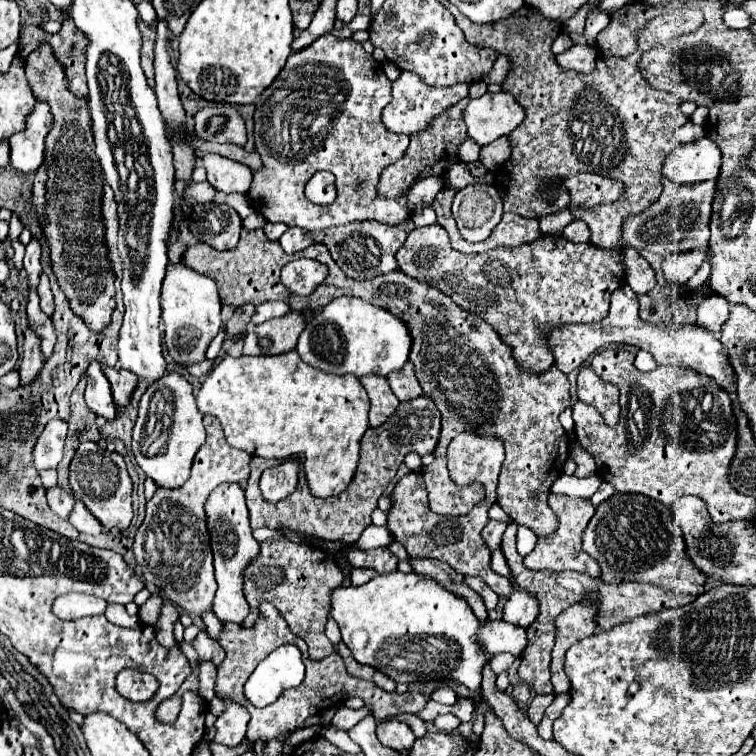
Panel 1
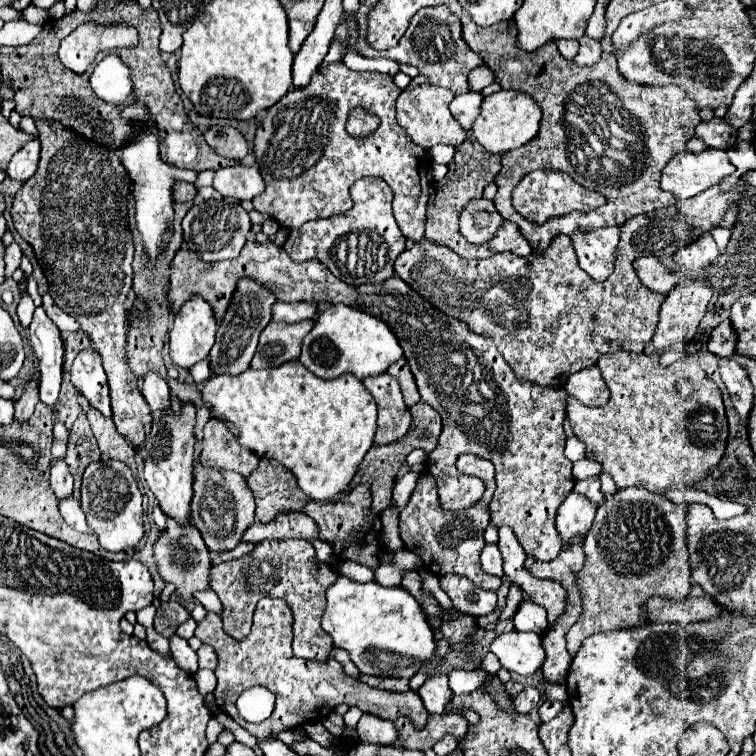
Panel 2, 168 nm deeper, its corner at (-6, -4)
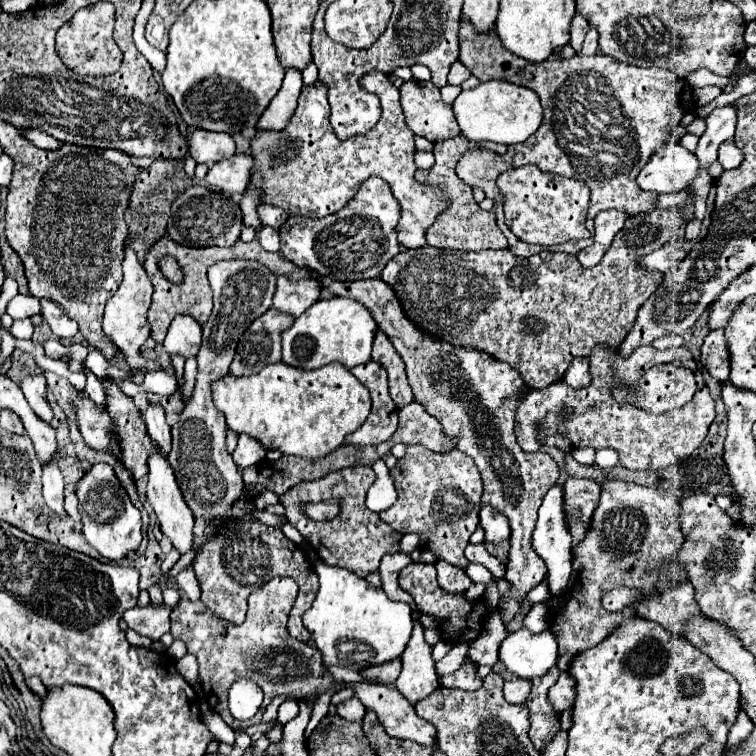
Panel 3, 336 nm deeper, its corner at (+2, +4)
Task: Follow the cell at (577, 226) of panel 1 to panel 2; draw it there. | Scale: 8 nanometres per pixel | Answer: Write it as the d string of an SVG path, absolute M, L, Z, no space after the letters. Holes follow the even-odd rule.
M620 226L598 228L574 242L580 268L594 280L606 280L612 274L616 260L616 246L620 240Z

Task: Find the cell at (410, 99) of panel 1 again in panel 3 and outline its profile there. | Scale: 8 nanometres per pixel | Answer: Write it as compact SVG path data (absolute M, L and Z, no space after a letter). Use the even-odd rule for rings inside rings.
M416 78L404 82L400 86L400 104L406 124L416 136L440 142L460 134L452 108L440 100L440 90L432 82Z

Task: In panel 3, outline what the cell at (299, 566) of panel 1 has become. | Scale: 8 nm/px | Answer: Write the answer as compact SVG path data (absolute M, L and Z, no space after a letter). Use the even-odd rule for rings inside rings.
M232 516L222 522L218 534L204 544L202 552L198 554L194 562L194 572L202 588L202 602L222 620L230 624L242 624L246 616L246 600L252 590L260 588L266 580L272 580L274 576L288 576L292 578L300 592L294 602L294 608L290 612L288 620L288 634L308 642L310 632L302 624L304 612L312 606L316 592L318 592L318 576L314 572L314 566L308 562L304 550L290 542L280 528L266 526L262 522L252 524L236 524Z

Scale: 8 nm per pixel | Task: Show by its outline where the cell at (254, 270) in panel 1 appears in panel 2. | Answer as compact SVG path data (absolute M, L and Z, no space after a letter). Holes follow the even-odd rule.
M248 240L238 258L222 260L222 262L204 262L188 248L180 248L170 266L170 290L168 290L170 308L174 314L178 314L184 300L192 296L204 296L204 300L208 300L208 304L214 310L214 318L220 320L230 304L230 296L234 292L236 280L240 280L242 276L260 280L264 286L272 288L272 292L276 292L278 300L282 302L304 300L316 304L346 304L386 322L404 350L404 356L412 368L422 400L442 416L442 434L438 446L434 448L434 452L428 454L428 470L438 482L442 508L458 512L480 500L484 492L484 484L478 478L460 476L460 472L456 470L456 460L460 454L474 454L486 458L496 468L496 492L490 502L490 522L494 526L510 526L518 542L522 544L526 556L532 556L534 560L540 562L550 562L558 556L562 544L560 538L556 536L556 524L554 524L556 508L560 506L560 500L564 500L564 496L568 496L568 492L574 488L572 464L564 456L566 438L564 438L562 424L566 418L564 400L568 398L564 388L554 390L520 380L512 372L508 362L502 358L496 344L492 344L492 340L488 340L486 336L476 336L474 332L468 332L464 324L452 320L450 316L444 316L442 312L436 312L436 308L432 308L422 296L418 296L412 288L408 288L408 284L404 284L404 280L400 280L398 276L392 276L380 284L348 286L344 282L334 282L334 276L318 260L292 262L288 254L274 242L256 244L254 240Z

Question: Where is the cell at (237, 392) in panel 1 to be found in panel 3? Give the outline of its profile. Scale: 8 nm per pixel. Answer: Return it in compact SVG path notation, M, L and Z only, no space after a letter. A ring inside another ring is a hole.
M276 362L252 376L226 374L212 382L212 398L226 416L230 430L252 436L266 450L278 450L312 462L340 448L344 438L356 432L370 412L368 388L336 362L320 370L288 368L284 362Z

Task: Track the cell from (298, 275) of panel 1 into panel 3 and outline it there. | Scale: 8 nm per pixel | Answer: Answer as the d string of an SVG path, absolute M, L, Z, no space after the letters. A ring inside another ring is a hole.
M370 176L342 210L318 220L290 216L280 228L280 254L298 266L316 270L320 276L342 282L378 278L388 260L400 252L396 240L398 218L400 206L390 186L382 178Z

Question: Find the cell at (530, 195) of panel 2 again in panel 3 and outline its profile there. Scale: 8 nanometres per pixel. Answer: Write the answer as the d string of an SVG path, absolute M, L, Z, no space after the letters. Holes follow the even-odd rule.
M520 166L516 170L508 170L498 176L496 186L504 196L504 214L506 224L524 242L552 246L562 244L572 238L588 238L590 232L586 230L586 212L590 200L590 188L582 182L540 172L536 166Z

